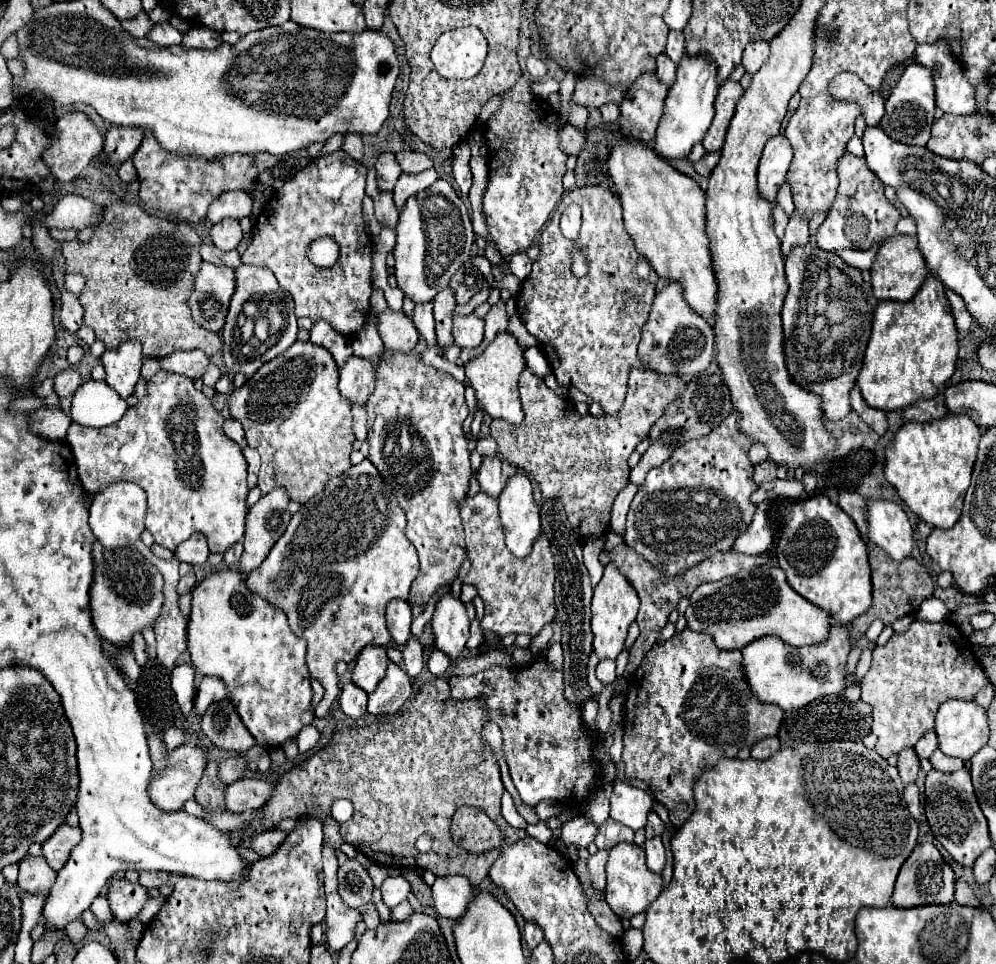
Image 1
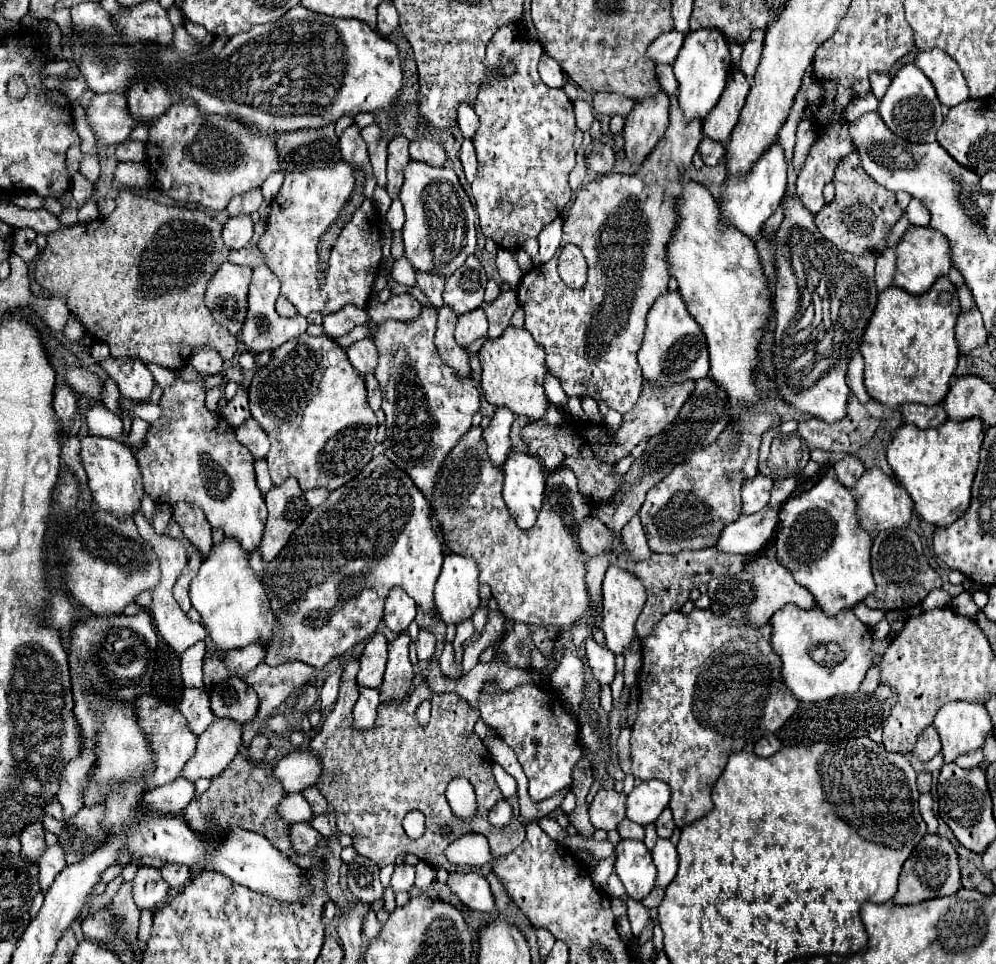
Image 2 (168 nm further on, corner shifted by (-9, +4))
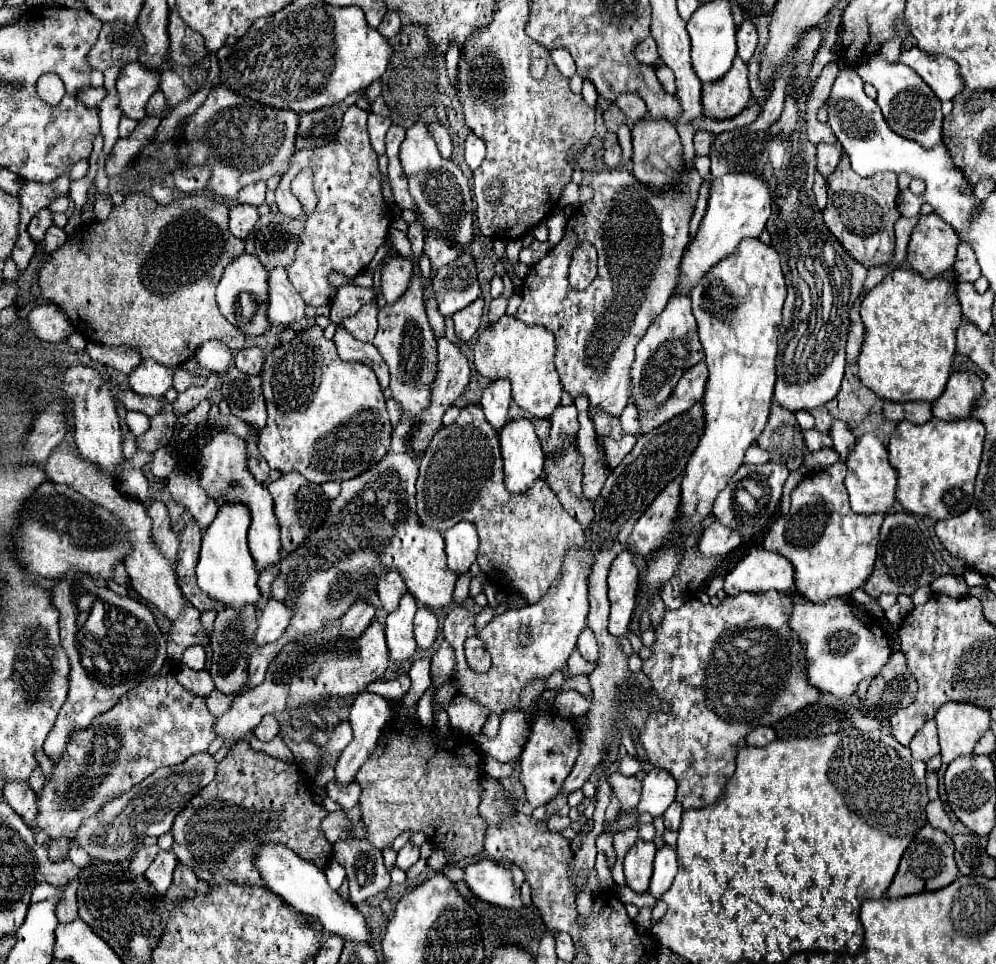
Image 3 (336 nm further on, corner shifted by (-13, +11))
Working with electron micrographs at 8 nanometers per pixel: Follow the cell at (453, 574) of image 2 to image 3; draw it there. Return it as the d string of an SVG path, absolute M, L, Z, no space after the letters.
M457 522L449 530L443 532L445 538L445 552L447 552L447 564L449 570L455 574L463 574L471 568L471 564L477 560L477 530L471 522Z

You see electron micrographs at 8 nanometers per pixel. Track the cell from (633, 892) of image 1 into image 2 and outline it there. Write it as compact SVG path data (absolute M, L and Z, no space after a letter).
M623 839L617 847L615 873L619 875L625 891L631 899L643 901L653 889L657 879L657 869L651 861L651 851L643 841Z

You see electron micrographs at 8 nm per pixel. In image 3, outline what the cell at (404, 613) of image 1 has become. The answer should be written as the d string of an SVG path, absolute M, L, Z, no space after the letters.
M395 570L387 572L387 574L379 580L379 584L377 584L379 600L381 600L381 604L383 604L383 608L385 608L387 612L397 610L399 600L401 600L401 594L405 594L405 592L407 592L407 586L405 586L403 578L401 578Z

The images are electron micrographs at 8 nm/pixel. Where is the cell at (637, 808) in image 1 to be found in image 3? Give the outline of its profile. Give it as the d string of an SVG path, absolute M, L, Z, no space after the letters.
M653 768L643 778L643 794L637 808L639 812L661 816L671 806L671 802L675 802L675 792L677 792L675 778L661 768Z

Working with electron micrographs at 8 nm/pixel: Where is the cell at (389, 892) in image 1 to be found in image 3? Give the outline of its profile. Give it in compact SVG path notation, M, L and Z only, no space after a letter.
M407 842L399 852L397 852L397 866L401 870L407 870L409 866L413 866L419 860L419 846L413 846L411 842Z

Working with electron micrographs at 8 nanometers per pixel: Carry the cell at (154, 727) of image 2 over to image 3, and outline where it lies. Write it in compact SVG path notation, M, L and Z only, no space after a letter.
M163 664L153 678L129 690L111 710L93 718L85 730L71 734L65 754L53 760L53 774L37 794L37 830L43 830L49 840L73 840L81 822L97 814L105 802L129 792L157 768L175 766L191 754L205 752L215 740L213 722L215 716L207 710L205 700L189 694L177 682L173 668Z

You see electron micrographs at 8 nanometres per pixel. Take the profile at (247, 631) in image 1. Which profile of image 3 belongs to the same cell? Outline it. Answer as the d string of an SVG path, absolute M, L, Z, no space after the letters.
M225 502L217 518L205 528L201 538L201 554L197 564L197 584L209 594L213 600L219 600L235 610L243 610L245 604L257 604L259 588L257 588L257 570L247 546L247 530L251 524L251 512L245 504Z

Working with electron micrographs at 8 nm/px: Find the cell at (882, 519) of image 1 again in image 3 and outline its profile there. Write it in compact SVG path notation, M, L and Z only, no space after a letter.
M871 432L859 436L851 454L847 456L845 464L847 464L845 486L849 492L849 502L851 502L853 512L857 512L857 514L875 514L875 512L887 514L895 504L897 472L889 464L887 448L879 442L879 438Z

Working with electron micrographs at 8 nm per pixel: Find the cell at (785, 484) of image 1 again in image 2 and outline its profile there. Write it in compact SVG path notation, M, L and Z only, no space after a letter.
M755 475L753 479L747 479L741 487L743 513L751 515L751 513L757 513L761 507L765 507L771 487L773 487L773 481L765 475Z

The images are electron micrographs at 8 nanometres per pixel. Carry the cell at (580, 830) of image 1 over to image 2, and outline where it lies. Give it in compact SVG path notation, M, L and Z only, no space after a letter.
M599 789L591 803L589 815L595 829L615 829L625 819L625 795L615 789Z

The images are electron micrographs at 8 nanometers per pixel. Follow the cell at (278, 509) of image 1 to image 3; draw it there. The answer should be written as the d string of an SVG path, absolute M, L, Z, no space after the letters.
M299 472L283 474L279 480L271 482L267 488L275 500L275 516L277 516L279 526L281 526L283 550L289 554L289 552L297 550L297 546L301 546L301 542L305 542L305 538L309 536L309 532L313 528L317 530L319 526L323 526L327 510L329 510L329 498L323 494L319 484L309 482Z

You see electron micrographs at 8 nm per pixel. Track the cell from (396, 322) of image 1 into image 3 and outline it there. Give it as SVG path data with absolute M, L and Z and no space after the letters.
M391 254L389 262L381 268L381 294L387 304L397 302L397 298L407 290L413 272L413 262L399 254Z

